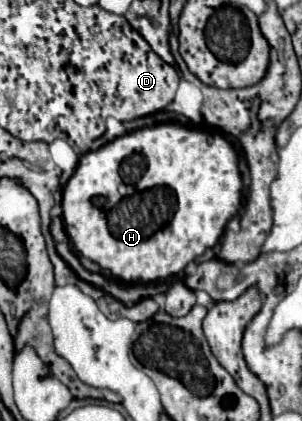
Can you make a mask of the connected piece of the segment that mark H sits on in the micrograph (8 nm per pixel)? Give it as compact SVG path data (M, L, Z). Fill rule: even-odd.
M180 123L158 125L158 127L148 127L148 129L138 129L134 133L126 133L122 137L116 137L114 141L106 143L104 147L100 147L96 151L84 153L80 157L80 163L78 163L74 175L68 179L68 183L66 183L64 191L62 191L62 211L64 211L62 217L66 221L66 235L70 237L72 247L82 257L88 257L90 261L94 261L96 265L100 265L102 271L108 271L110 275L114 275L116 279L120 279L126 285L132 285L132 283L150 285L150 283L154 283L158 279L166 279L170 275L178 275L180 271L184 271L184 267L188 263L192 263L206 249L212 249L218 243L218 239L220 239L226 223L240 209L240 201L242 201L240 189L242 189L242 179L240 179L240 171L238 171L238 155L234 151L234 147L226 141L224 135L216 133L212 137L212 141L208 141L208 133L196 131L196 129L188 129L188 127L184 127Z

